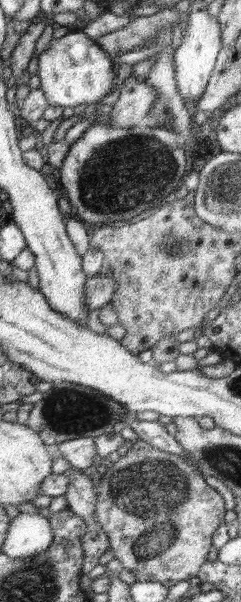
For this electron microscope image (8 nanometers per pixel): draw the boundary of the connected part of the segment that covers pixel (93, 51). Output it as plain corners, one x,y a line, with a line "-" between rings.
69,30
59,39
52,39
47,49
38,57
37,73
40,88
49,105
76,107
76,105
95,104
114,91
114,65
112,58
94,40
82,31

